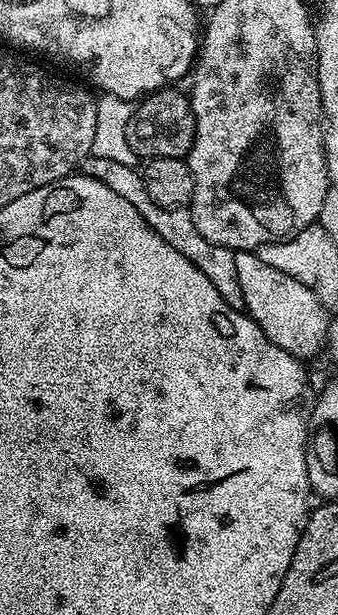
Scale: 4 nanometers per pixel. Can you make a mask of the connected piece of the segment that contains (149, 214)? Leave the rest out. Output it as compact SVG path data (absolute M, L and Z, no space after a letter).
M91 156L82 161L80 170L81 173L100 180L100 184L108 184L108 188L112 188L112 192L124 196L124 200L128 200L128 204L132 204L132 208L136 208L136 212L140 212L140 216L144 216L144 220L148 220L150 227L160 236L164 236L164 240L168 240L168 244L172 244L172 248L176 248L176 252L188 256L188 260L192 260L192 264L196 264L196 268L200 268L200 272L204 272L204 276L208 276L208 280L212 280L212 284L216 284L216 292L220 292L220 296L224 296L224 300L229 306L237 310L243 309L240 276L236 272L236 260L234 259L235 251L204 240L204 236L200 236L200 232L196 232L196 224L192 220L189 209L166 209L160 204L154 203L148 194L148 188L145 187L143 175L134 166L119 164L116 160L104 160Z

